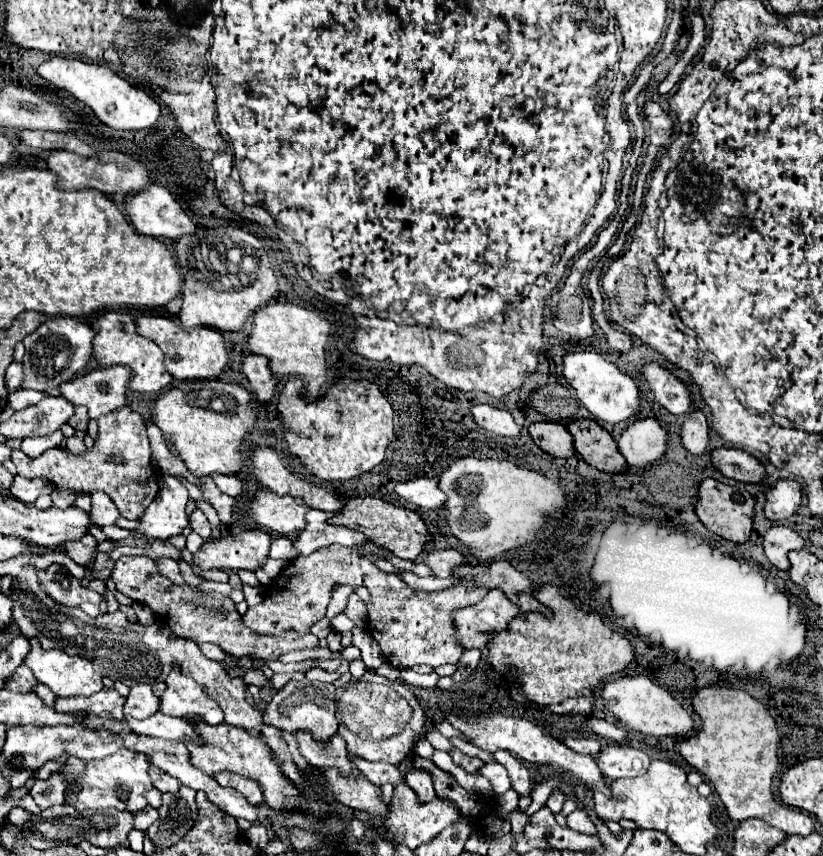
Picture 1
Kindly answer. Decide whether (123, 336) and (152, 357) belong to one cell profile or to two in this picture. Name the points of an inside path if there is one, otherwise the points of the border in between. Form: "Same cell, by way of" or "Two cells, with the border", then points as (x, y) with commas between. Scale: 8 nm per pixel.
Same cell, by way of (129, 349)

